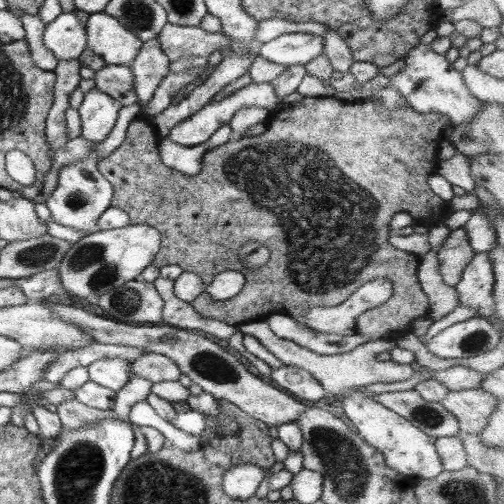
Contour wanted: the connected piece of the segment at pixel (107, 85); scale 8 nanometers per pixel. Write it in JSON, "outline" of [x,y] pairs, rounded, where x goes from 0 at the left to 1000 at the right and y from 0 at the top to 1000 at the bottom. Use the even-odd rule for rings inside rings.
{"outline":[[[208,127],[188,149],[188,173],[228,194],[242,210],[276,202],[268,159],[258,133]]]}

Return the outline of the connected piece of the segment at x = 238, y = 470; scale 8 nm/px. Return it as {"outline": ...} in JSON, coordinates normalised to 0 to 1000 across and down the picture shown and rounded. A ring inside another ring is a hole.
{"outline":[[[484,919],[468,923],[444,937],[444,946],[440,946],[444,976],[456,988],[474,994],[504,986],[528,938],[530,933],[508,927],[504,921]]]}

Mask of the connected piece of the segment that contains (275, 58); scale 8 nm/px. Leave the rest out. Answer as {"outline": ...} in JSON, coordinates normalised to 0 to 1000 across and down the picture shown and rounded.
{"outline":[[[601,63],[560,67],[536,83],[510,93],[512,107],[548,127],[579,131],[607,127],[641,107],[641,69],[603,67]]]}

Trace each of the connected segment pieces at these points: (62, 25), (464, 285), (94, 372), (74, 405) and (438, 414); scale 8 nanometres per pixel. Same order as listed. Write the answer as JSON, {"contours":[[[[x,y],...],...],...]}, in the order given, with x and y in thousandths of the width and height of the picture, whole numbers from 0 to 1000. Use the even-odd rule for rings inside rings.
{"contours":[[[[149,22],[119,26],[99,48],[79,56],[85,60],[87,91],[107,105],[117,121],[155,121],[173,93],[169,56]]],[[[948,500],[925,526],[913,560],[899,569],[911,583],[911,603],[938,611],[944,627],[968,633],[982,623],[980,562],[982,548],[970,500]]],[[[202,708],[202,712],[173,728],[177,742],[175,754],[226,778],[234,778],[264,748],[258,722],[262,718],[234,708],[222,712]]],[[[127,796],[113,806],[111,821],[125,845],[135,849],[159,849],[169,841],[190,841],[202,829],[232,833],[232,821],[218,813],[179,810],[155,796]]],[[[825,774],[750,782],[742,796],[800,825],[849,865],[903,865],[915,855],[909,831],[895,817],[875,800],[841,796]]]]}

